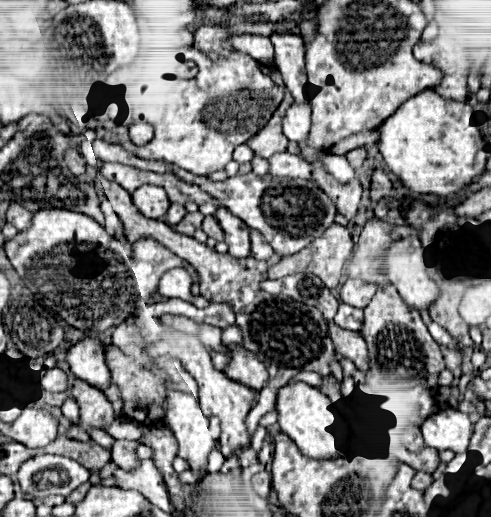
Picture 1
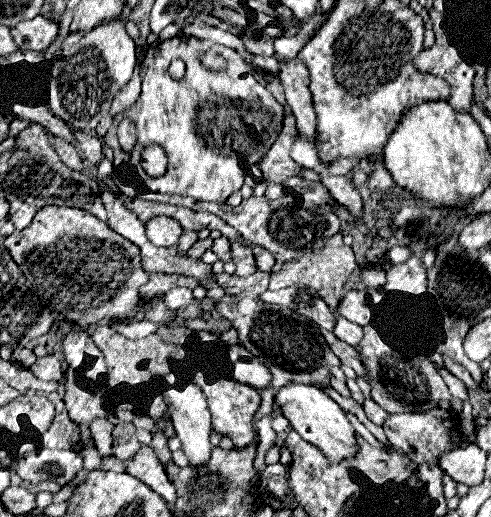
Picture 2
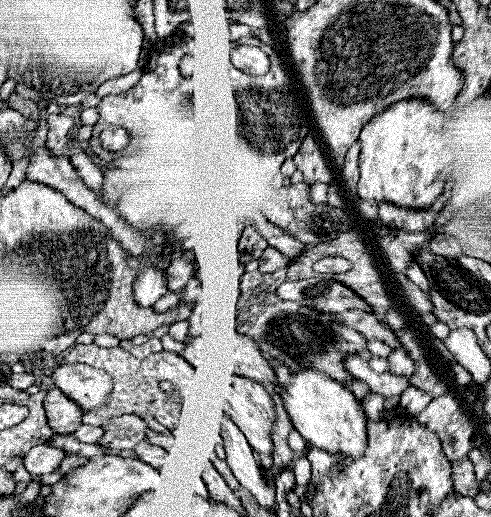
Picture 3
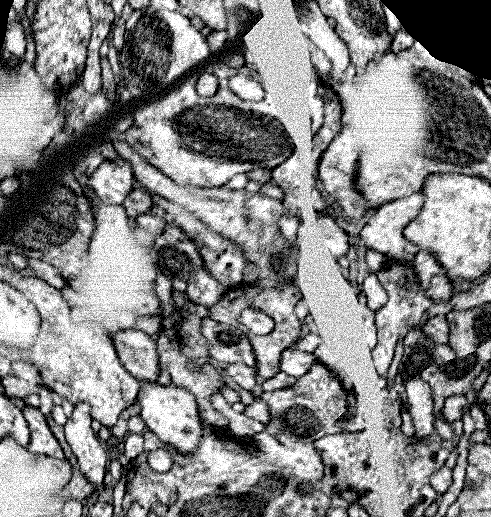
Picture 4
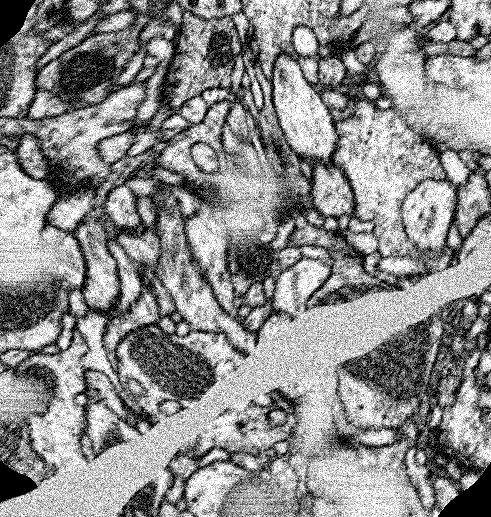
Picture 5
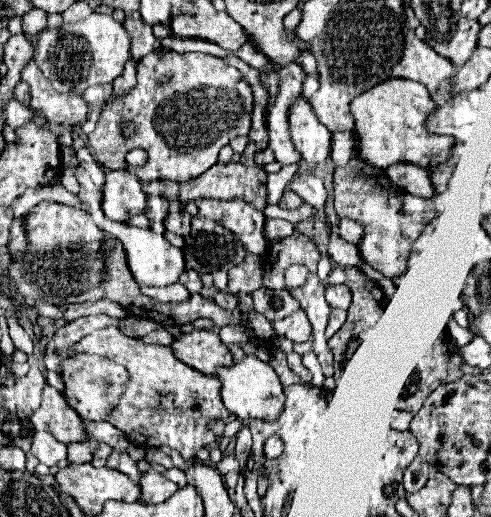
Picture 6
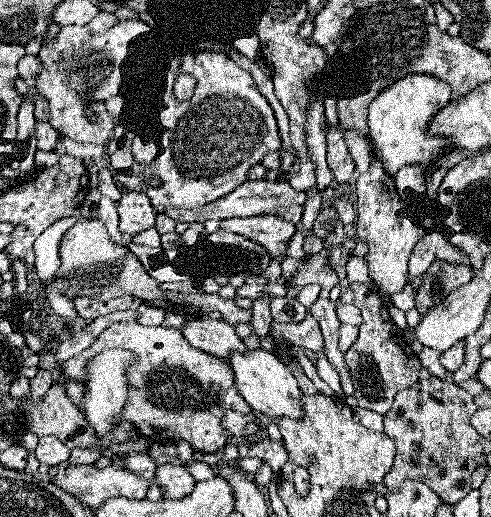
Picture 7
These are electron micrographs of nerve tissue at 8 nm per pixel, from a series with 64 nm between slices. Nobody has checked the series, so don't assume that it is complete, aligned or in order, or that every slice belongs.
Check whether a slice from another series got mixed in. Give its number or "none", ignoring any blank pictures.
none

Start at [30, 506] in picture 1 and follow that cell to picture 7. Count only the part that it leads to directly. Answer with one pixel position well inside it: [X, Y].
[15, 457]

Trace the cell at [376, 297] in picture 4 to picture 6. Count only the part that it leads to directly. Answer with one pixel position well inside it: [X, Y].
[351, 232]

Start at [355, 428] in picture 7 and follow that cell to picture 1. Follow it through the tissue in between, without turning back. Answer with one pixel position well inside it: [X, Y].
[339, 498]

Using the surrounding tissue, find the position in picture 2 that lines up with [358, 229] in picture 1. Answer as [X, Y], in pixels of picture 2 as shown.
[361, 247]

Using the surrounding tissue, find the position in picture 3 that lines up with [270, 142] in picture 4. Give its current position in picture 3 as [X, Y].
[286, 120]

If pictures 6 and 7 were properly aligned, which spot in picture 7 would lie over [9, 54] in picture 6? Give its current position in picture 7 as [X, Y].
[25, 71]

